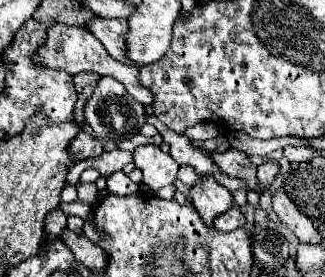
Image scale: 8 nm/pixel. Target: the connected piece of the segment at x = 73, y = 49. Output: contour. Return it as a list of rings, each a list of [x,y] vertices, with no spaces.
[[[54,25],[48,29],[48,41],[44,45],[46,53],[44,53],[44,65],[50,67],[50,69],[56,69],[56,71],[66,71],[68,75],[76,75],[76,73],[82,73],[82,71],[96,71],[100,75],[110,75],[114,77],[116,81],[120,81],[126,91],[136,99],[140,101],[142,105],[152,105],[154,103],[154,97],[150,95],[150,91],[146,91],[146,87],[142,87],[138,83],[138,67],[126,67],[122,65],[120,61],[112,59],[108,55],[108,51],[104,49],[104,45],[86,29],[82,27],[68,27],[68,25]]]

